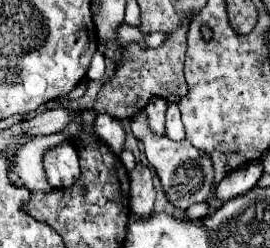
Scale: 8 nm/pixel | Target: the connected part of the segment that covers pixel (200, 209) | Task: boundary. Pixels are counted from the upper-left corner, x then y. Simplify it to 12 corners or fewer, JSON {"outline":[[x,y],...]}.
{"outline":[[205,202],[185,210],[183,222],[201,220],[207,214]]}

